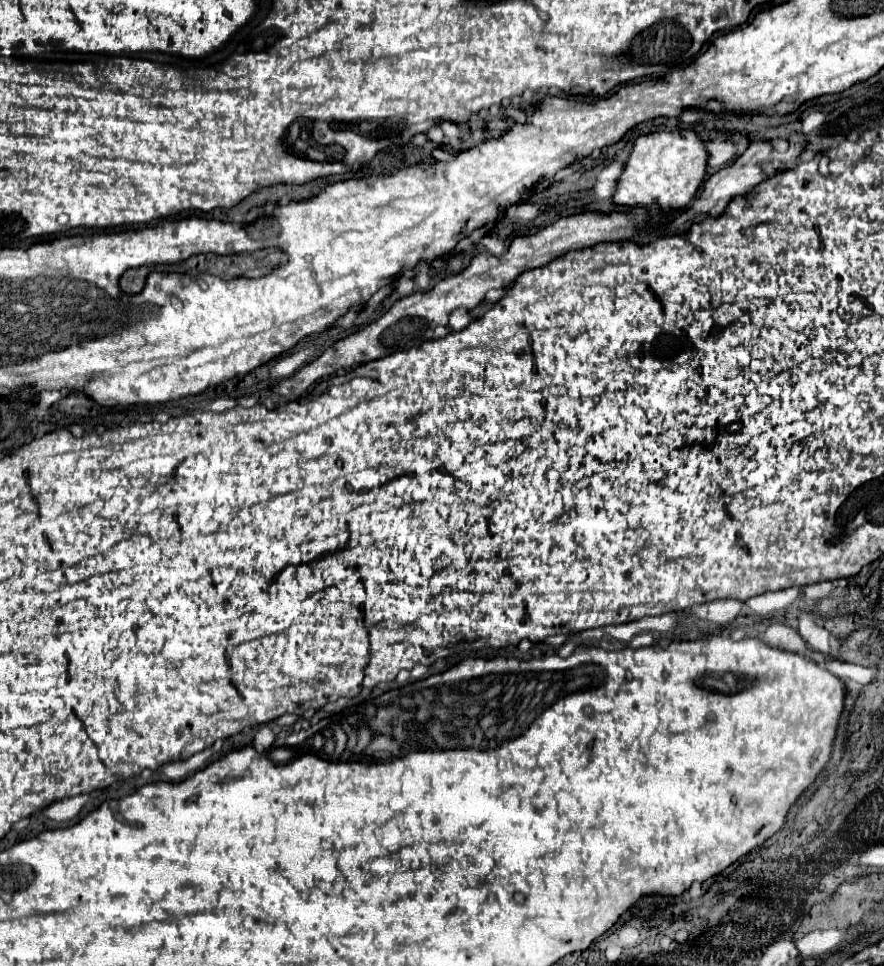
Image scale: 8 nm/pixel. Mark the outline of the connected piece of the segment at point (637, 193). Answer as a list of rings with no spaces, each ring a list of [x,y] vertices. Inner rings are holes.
[[[694,129],[640,135],[630,153],[626,169],[618,181],[614,203],[632,207],[638,205],[650,207],[658,203],[664,209],[686,207],[698,193],[702,179],[706,177],[706,169],[708,169],[706,141]]]

